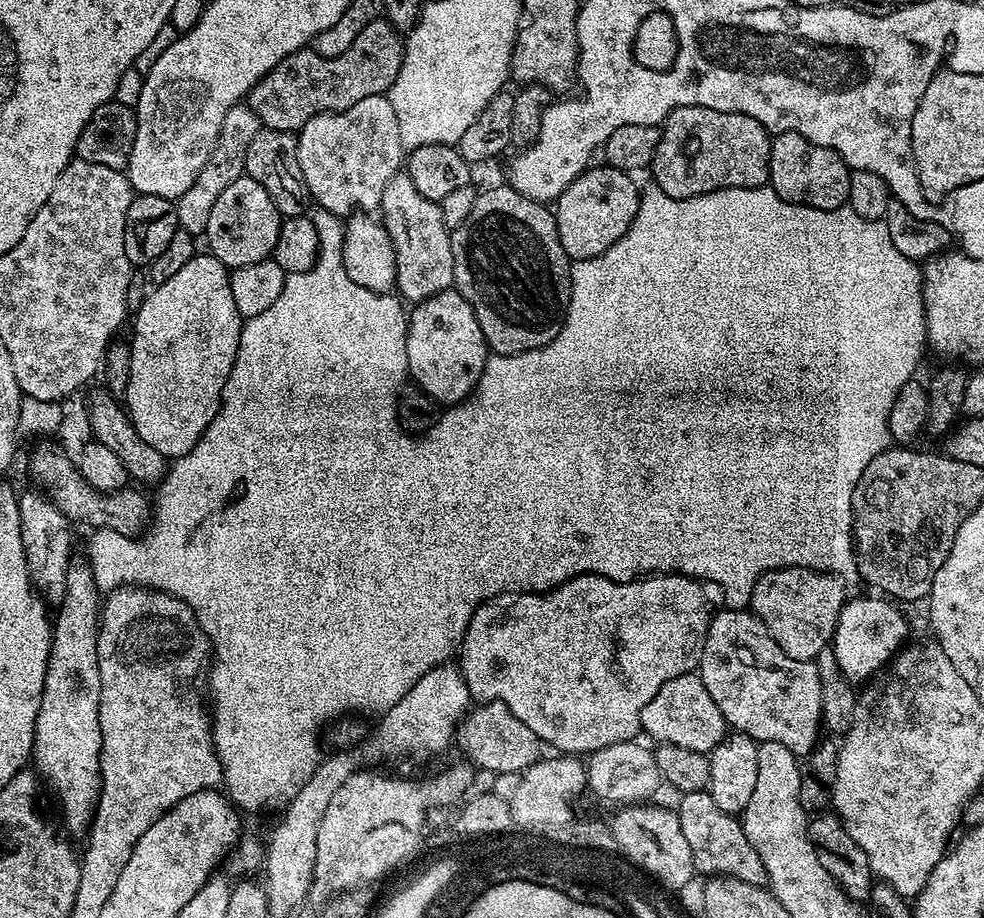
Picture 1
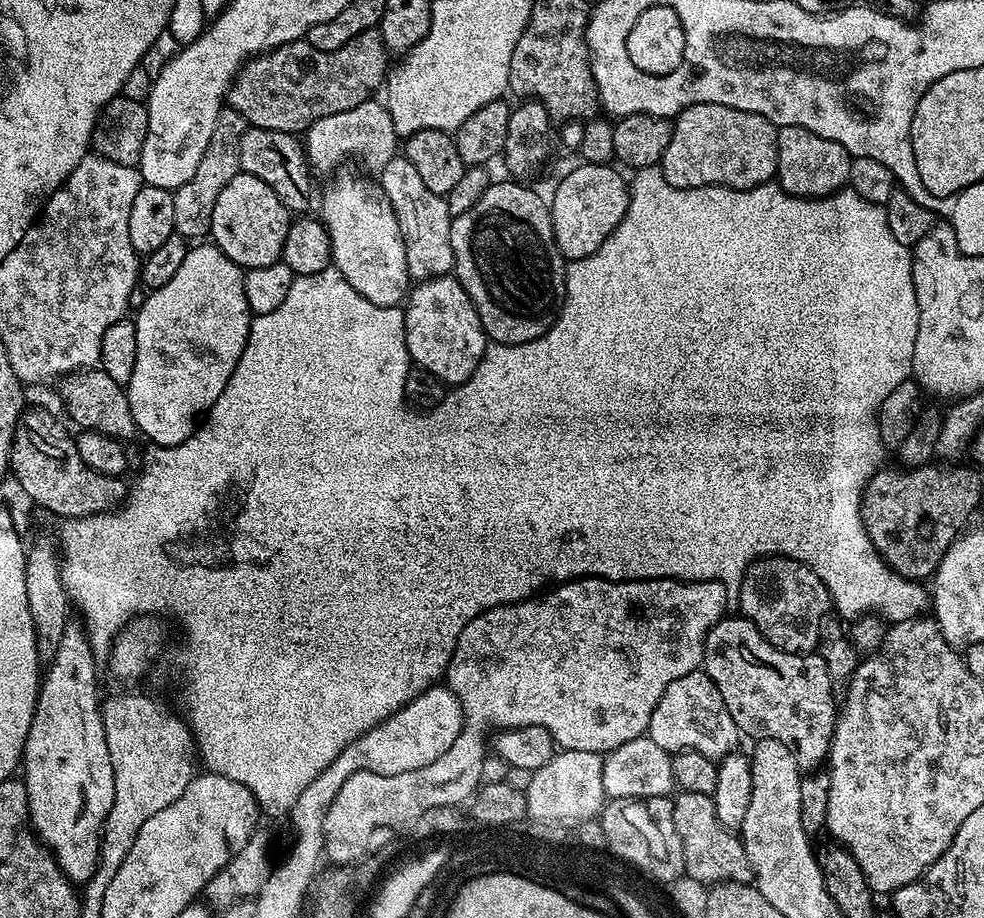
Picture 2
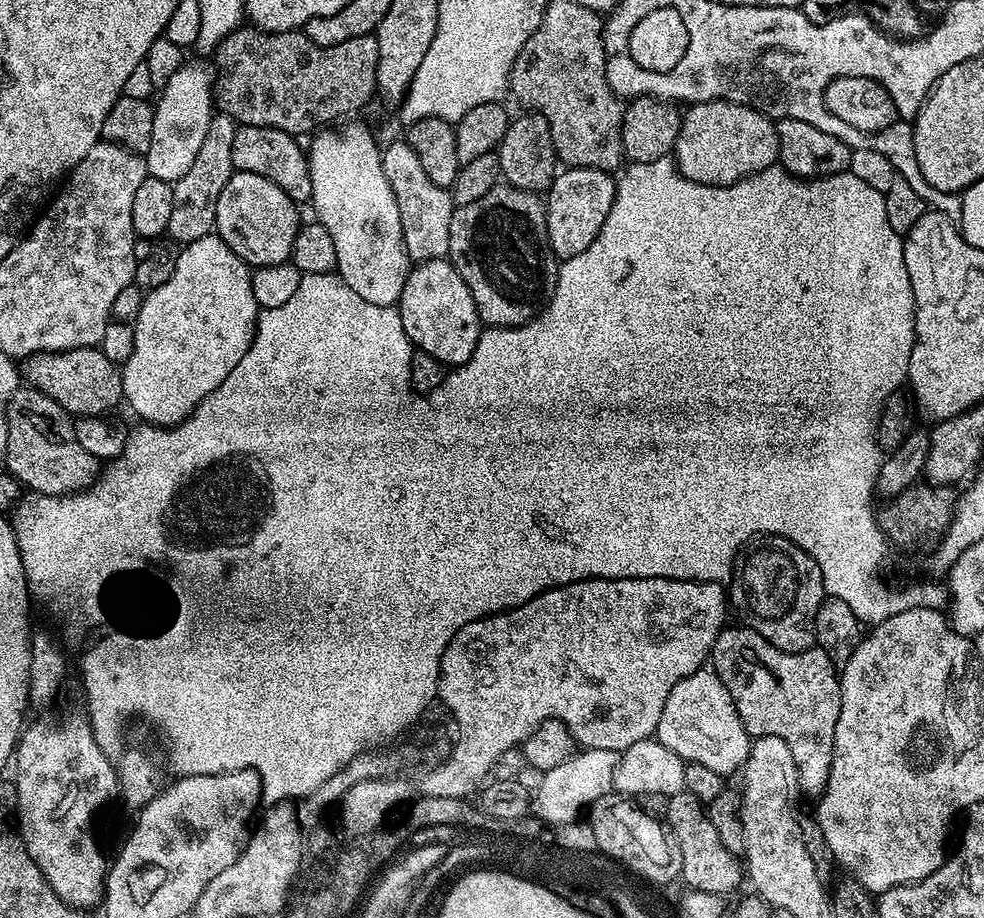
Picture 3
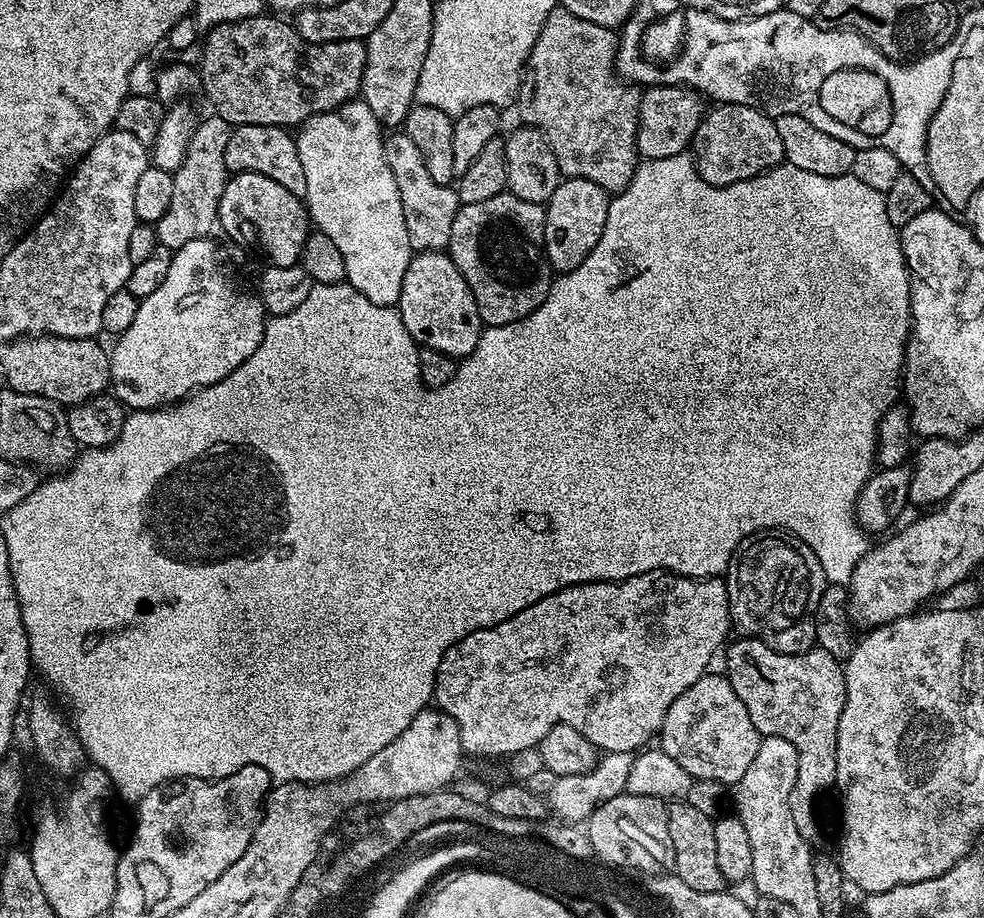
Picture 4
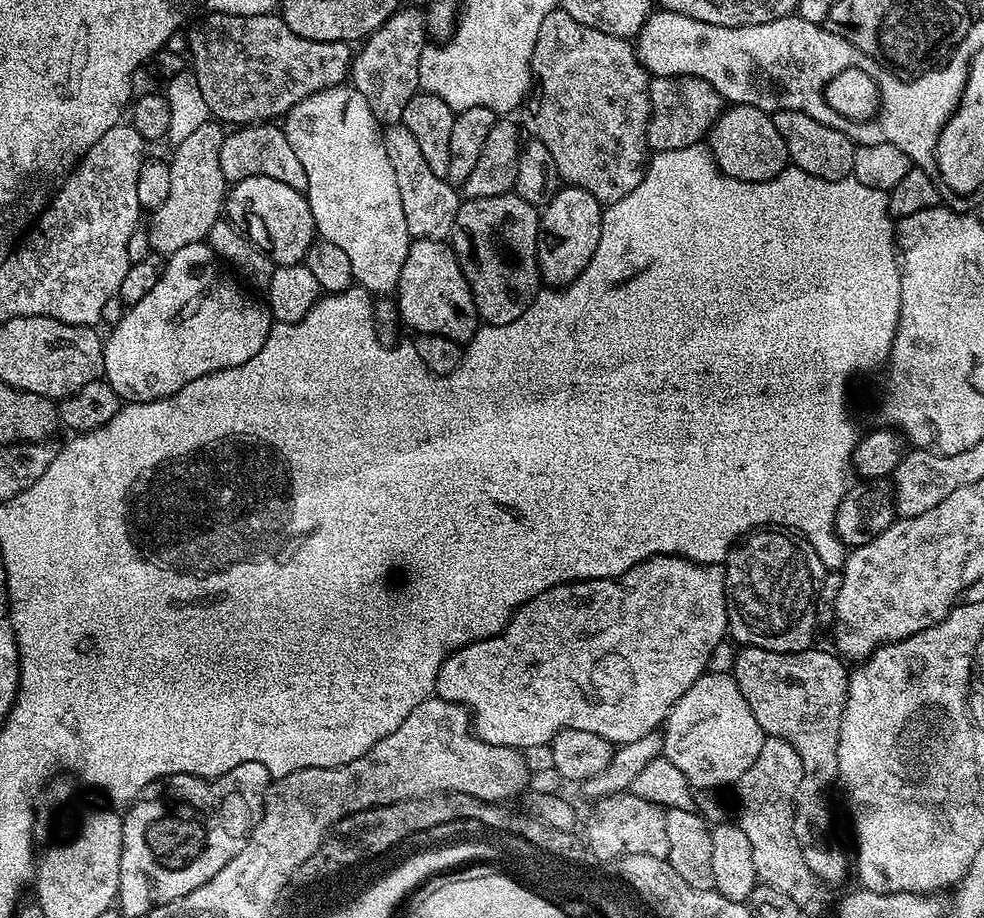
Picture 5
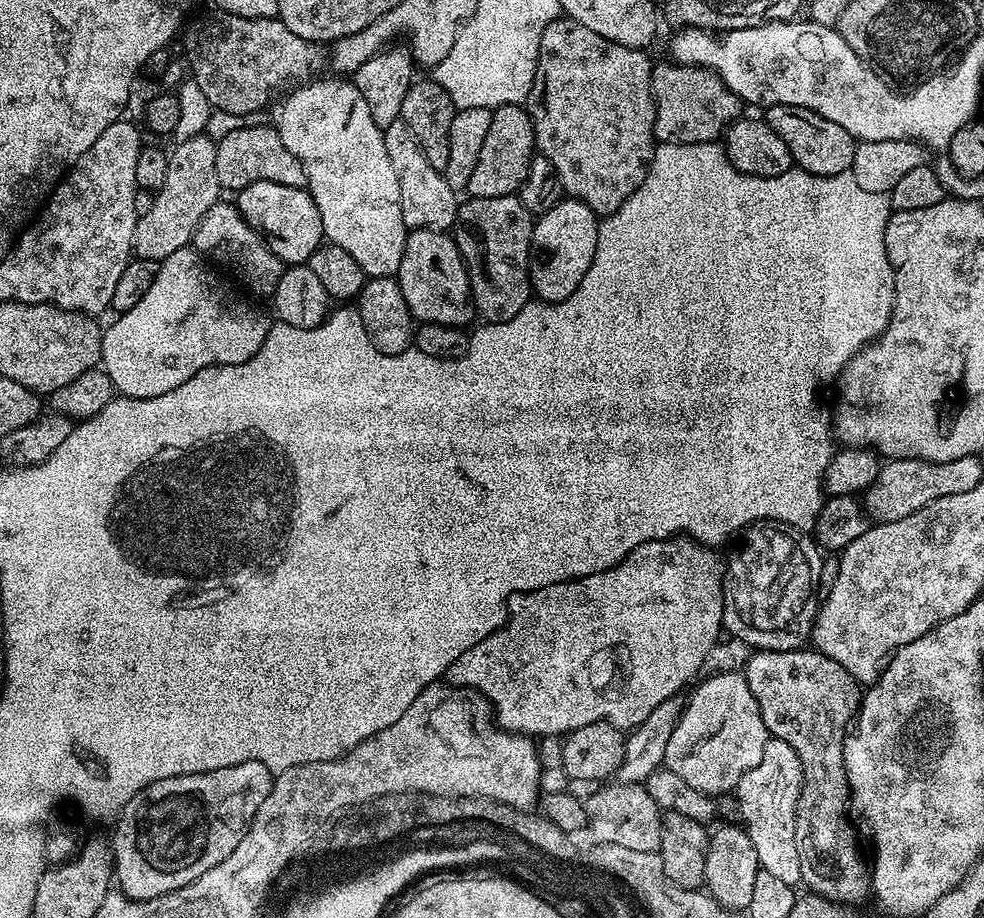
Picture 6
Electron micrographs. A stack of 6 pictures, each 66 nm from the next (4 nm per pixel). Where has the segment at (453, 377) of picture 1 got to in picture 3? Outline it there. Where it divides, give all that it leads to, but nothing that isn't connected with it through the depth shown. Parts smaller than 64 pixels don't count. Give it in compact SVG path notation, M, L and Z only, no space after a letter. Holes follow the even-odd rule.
M451 260L417 263L406 278L398 307L413 349L425 352L445 366L462 366L472 358L474 348L478 346L482 321L466 282Z

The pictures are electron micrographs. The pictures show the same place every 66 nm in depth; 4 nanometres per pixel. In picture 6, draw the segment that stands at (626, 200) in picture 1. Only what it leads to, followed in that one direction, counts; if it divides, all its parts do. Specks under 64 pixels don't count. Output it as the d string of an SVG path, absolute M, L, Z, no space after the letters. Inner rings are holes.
M561 198L550 210L539 213L532 226L532 249L528 255L528 273L532 291L542 300L565 300L578 290L578 282L590 270L598 246L600 220L586 202Z

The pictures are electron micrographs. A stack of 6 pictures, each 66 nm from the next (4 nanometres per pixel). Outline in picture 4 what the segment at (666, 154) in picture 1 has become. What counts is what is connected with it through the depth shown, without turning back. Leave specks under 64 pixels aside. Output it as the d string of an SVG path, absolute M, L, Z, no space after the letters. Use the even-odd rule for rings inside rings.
M719 103L714 107L700 120L692 143L694 163L704 181L719 188L747 183L783 163L782 138L773 117L741 104Z

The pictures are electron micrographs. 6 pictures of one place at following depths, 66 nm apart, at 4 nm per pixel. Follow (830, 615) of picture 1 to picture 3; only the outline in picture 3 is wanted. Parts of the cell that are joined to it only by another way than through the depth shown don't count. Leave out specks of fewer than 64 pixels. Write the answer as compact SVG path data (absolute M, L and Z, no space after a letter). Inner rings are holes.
M765 536L745 547L732 569L730 604L734 612L783 652L805 652L815 645L816 615L825 598L824 579L814 558L781 536Z

